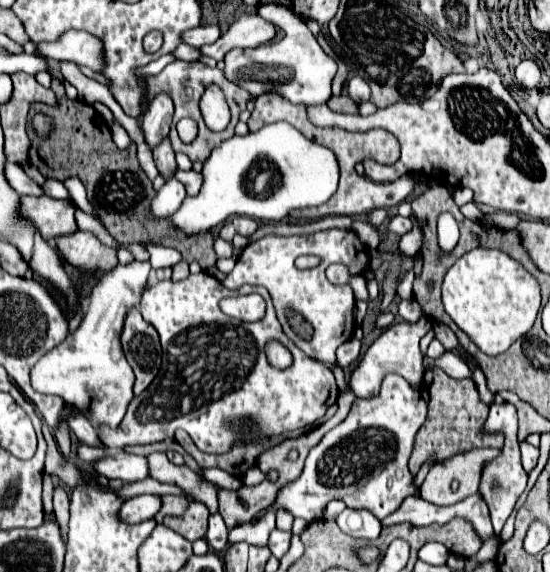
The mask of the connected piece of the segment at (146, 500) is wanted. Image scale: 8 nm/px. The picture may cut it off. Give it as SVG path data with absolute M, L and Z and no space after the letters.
M136 495L132 499L126 499L118 511L120 519L124 523L136 525L146 519L152 519L160 509L160 497L158 495Z

